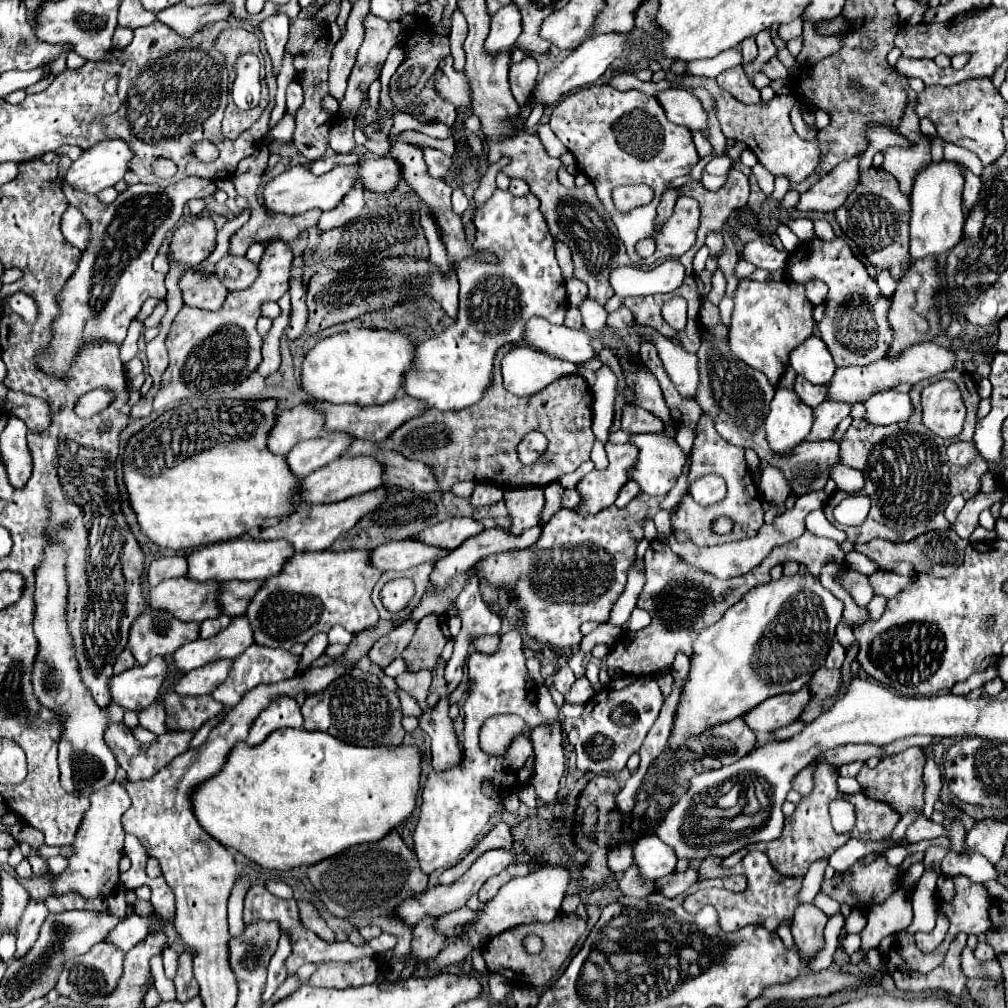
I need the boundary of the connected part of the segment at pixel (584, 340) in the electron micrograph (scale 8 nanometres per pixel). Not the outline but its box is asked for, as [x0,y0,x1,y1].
[524,317,596,363]

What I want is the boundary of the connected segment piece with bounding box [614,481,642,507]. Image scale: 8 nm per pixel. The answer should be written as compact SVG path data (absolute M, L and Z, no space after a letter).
M628 481L624 487L622 487L622 491L620 491L620 495L618 495L618 499L616 499L616 507L624 507L624 505L628 505L632 499L636 499L638 495L642 493L642 489L640 489L640 485L636 483L636 481Z

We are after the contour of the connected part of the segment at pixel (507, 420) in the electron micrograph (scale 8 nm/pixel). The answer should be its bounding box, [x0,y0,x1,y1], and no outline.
[390,347,595,491]

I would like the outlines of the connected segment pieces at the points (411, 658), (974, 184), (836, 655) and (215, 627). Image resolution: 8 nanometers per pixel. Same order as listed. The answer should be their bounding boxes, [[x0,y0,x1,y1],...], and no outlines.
[[401,615,450,672],[960,165,982,209],[824,641,846,667],[200,615,230,639]]

